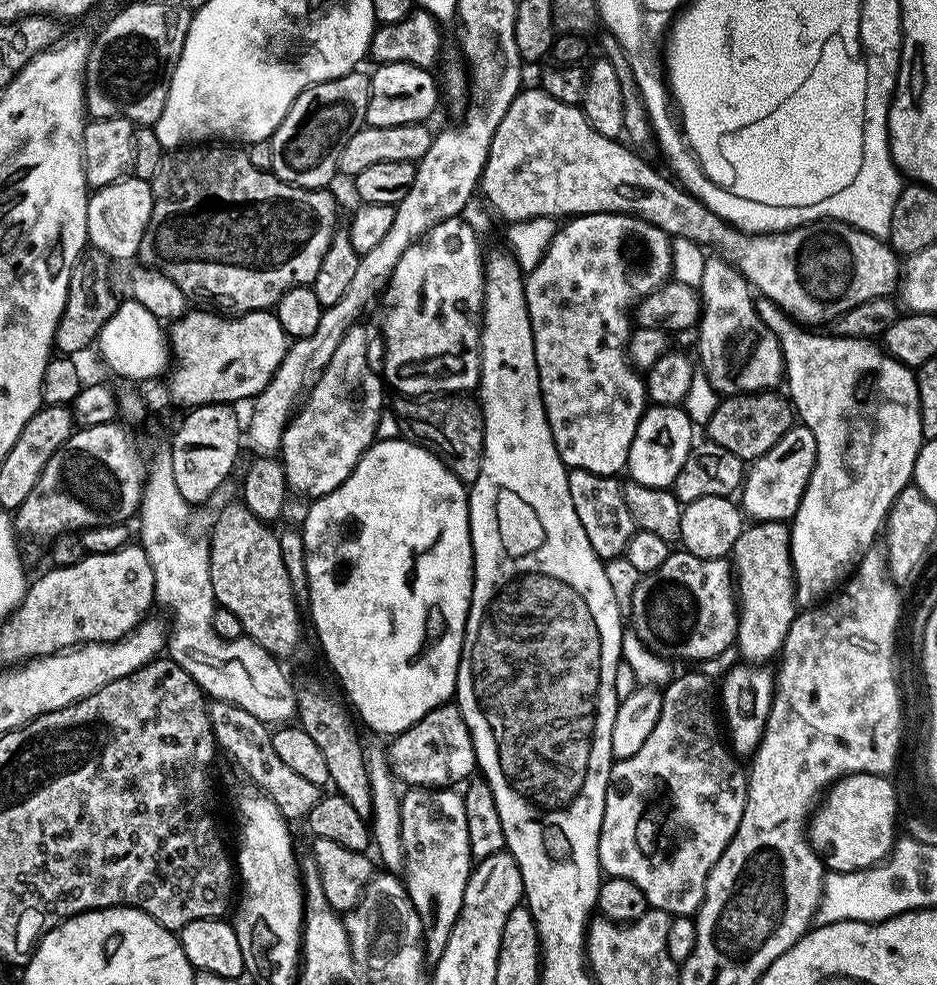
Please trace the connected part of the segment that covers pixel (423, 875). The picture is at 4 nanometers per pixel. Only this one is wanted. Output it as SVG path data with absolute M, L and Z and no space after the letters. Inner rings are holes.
M409 787L400 801L402 844L404 846L403 881L424 927L424 947L429 961L435 962L450 941L451 931L462 910L467 880L474 861L470 834L466 834L464 797L455 787Z

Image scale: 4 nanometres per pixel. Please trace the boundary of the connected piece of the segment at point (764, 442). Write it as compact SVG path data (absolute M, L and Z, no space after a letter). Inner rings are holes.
M776 390L746 392L742 396L726 396L717 403L714 414L710 414L706 425L707 439L713 444L730 450L739 460L757 460L778 438L782 438L794 427L794 409L787 395Z

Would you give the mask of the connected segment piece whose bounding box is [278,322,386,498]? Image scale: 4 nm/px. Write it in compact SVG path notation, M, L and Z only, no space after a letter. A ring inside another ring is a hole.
M357 322L350 330L346 330L342 342L338 342L338 350L334 350L334 358L330 358L316 385L308 389L282 434L278 459L284 465L288 487L295 495L297 492L300 496L315 498L330 494L330 490L342 486L342 482L350 478L364 451L377 439L376 427L380 424L380 411L386 408L386 384L368 361L368 332L362 325Z

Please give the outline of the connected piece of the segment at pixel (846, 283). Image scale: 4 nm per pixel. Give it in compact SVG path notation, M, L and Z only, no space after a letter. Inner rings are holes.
M533 86L533 88L525 87L514 98L514 102L510 102L510 110L506 110L506 118L502 118L502 122L498 122L498 130L494 130L494 138L490 142L490 150L486 158L484 173L480 176L478 192L481 197L484 195L488 199L488 204L492 207L493 214L501 216L504 222L542 218L543 216L571 218L574 216L585 216L591 212L627 212L630 216L641 216L642 219L649 220L654 226L661 228L668 237L677 240L688 239L690 242L699 245L700 248L711 250L715 255L721 256L726 262L730 262L730 266L737 268L763 299L768 300L771 304L777 304L793 320L804 326L816 326L812 324L824 323L824 325L827 325L829 322L838 319L842 314L846 314L846 310L854 310L854 306L859 306L861 302L866 302L870 298L889 295L897 287L898 281L901 279L902 264L898 259L897 253L893 252L891 247L879 236L871 236L862 230L851 228L849 224L843 224L841 220L817 220L814 224L803 224L797 228L787 228L785 232L749 234L732 224L727 224L722 218L718 218L702 201L685 192L676 183L675 179L669 178L663 171L660 173L658 169L652 167L656 166L645 160L643 156L639 156L637 152L632 151L627 143L621 142L619 139L611 140L610 138L606 138L606 134L598 134L598 130L594 130L590 126L590 122L586 122L583 107L567 104L566 102L558 102L558 98L550 98L550 94L546 94L543 88L539 86Z

